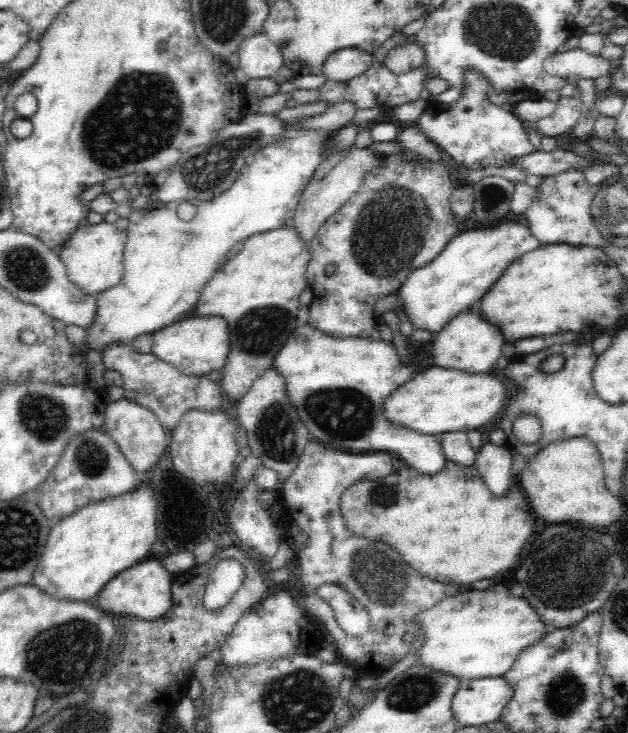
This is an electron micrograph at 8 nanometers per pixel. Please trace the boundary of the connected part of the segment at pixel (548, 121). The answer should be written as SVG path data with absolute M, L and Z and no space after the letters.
M582 96L562 98L557 100L557 107L550 116L545 116L536 122L538 132L542 136L557 138L560 134L570 132L582 116Z

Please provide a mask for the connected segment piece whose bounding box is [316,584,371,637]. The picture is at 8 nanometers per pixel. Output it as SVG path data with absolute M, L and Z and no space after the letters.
M322 584L316 589L333 610L334 618L346 637L360 637L368 632L369 612L347 590L339 584Z

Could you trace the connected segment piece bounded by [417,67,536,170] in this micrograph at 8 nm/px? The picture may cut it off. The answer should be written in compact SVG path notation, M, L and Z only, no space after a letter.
M466 67L463 73L462 96L451 103L432 99L417 118L418 128L449 154L458 167L463 166L468 170L511 166L516 159L536 152L524 124L512 109L498 106L488 99L489 81L472 67Z

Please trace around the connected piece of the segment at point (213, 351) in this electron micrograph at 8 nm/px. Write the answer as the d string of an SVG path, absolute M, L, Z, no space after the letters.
M190 313L153 334L151 353L188 376L214 376L222 372L230 352L228 323L220 316L200 317Z

